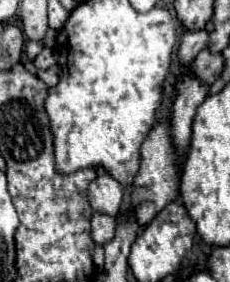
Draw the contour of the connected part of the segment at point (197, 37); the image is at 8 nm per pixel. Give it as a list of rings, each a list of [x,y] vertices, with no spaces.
[[[186,31],[178,47],[180,67],[186,67],[188,63],[192,63],[192,59],[196,59],[196,55],[206,47],[206,43],[208,43],[208,31]]]

